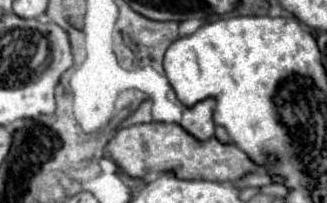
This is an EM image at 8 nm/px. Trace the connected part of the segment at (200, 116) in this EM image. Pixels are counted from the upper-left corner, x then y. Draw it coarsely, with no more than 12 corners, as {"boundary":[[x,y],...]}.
{"boundary":[[210,102],[184,108],[180,126],[200,142],[214,136]]}

